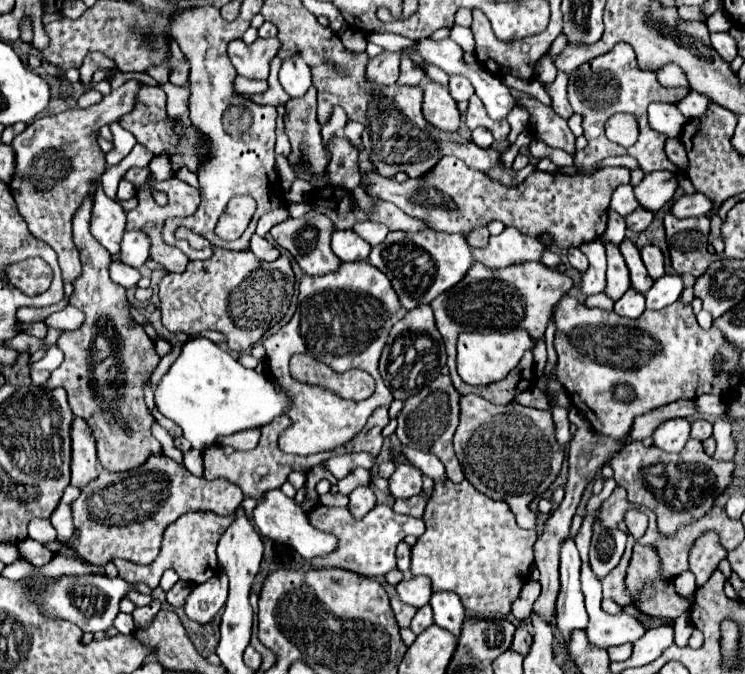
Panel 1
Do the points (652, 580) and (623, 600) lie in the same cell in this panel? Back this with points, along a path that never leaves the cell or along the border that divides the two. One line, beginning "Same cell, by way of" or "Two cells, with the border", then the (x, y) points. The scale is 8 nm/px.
Two cells, with the border (632, 604), (632, 596), (630, 592), (627, 592), (627, 587), (624, 587), (624, 581), (626, 580), (632, 551), (637, 542)

